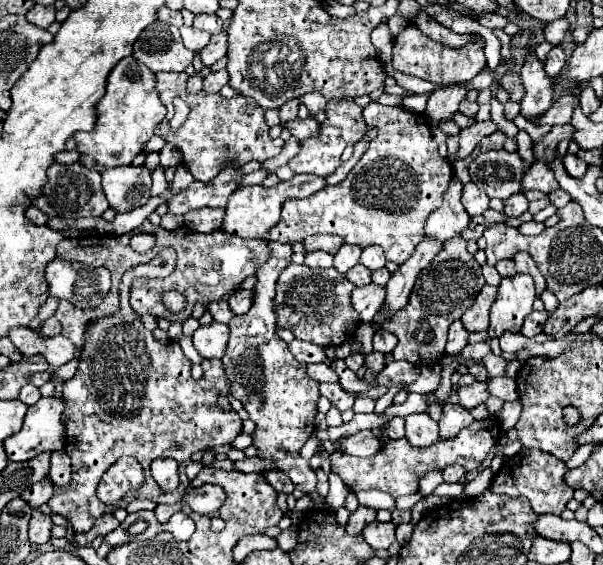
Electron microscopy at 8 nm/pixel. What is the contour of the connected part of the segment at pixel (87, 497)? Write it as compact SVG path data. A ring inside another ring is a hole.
M162 250L152 262L138 264L136 268L132 268L130 272L126 272L122 276L122 282L120 282L120 312L112 314L112 316L98 318L90 324L90 328L86 330L86 344L84 344L82 354L80 354L80 366L74 374L74 378L64 382L64 392L62 392L62 396L66 398L66 410L64 410L64 416L62 416L62 422L66 426L66 446L64 446L64 450L72 460L72 482L70 482L68 490L64 490L64 492L56 490L54 496L48 500L48 506L52 508L52 512L70 518L76 532L88 532L100 516L114 514L114 510L118 508L126 509L129 503L135 499L131 492L141 492L144 500L152 500L156 504L158 502L164 502L164 504L184 502L198 514L214 514L214 512L218 512L218 508L226 500L226 494L224 494L222 488L198 488L198 490L190 488L190 480L184 474L184 468L186 468L190 456L196 450L202 450L202 448L208 448L208 446L232 444L232 440L242 430L242 420L238 418L236 412L222 412L220 408L216 408L216 394L224 386L222 362L220 360L202 360L204 378L194 380L190 376L190 366L192 364L184 356L180 344L170 342L170 340L158 342L152 336L152 332L148 332L142 326L140 316L130 306L130 288L132 288L132 282L136 278L140 278L140 276L142 278L162 278L162 276L170 276L172 270L174 270L174 250ZM118 456L134 456L142 464L145 483L138 488L138 491L125 494L115 506L104 506L96 498L96 486L98 486L102 474L106 472L106 468L110 468L118 460ZM158 456L170 456L174 460L178 460L178 464L180 464L182 484L174 492L162 494L162 490L158 488L158 484L151 476L150 462Z

